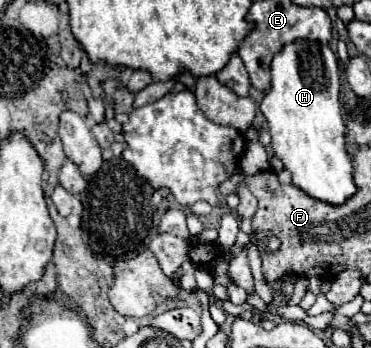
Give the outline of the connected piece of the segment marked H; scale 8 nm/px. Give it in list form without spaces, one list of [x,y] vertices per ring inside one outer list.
[[[295,41],[285,45],[271,63],[271,89],[261,111],[269,123],[275,157],[291,173],[291,183],[315,201],[343,205],[355,195],[353,163],[345,149],[345,121],[339,101],[339,61],[321,43]]]

